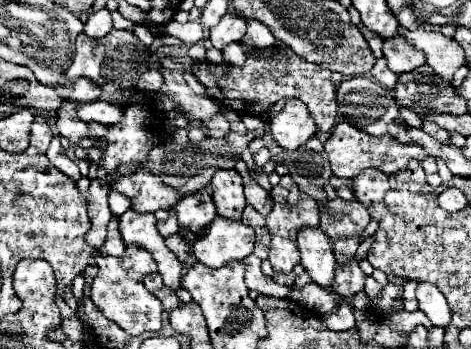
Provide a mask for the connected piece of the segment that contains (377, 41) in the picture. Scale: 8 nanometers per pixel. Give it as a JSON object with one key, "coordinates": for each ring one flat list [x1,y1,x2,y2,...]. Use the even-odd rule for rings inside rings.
{"coordinates":[[358,25,358,29,362,31,364,39,368,41,368,45,370,49,372,49,372,53,374,53,376,57,382,57,382,37,380,37,380,35,376,35,376,33,372,33,372,31,368,31,364,25]]}

